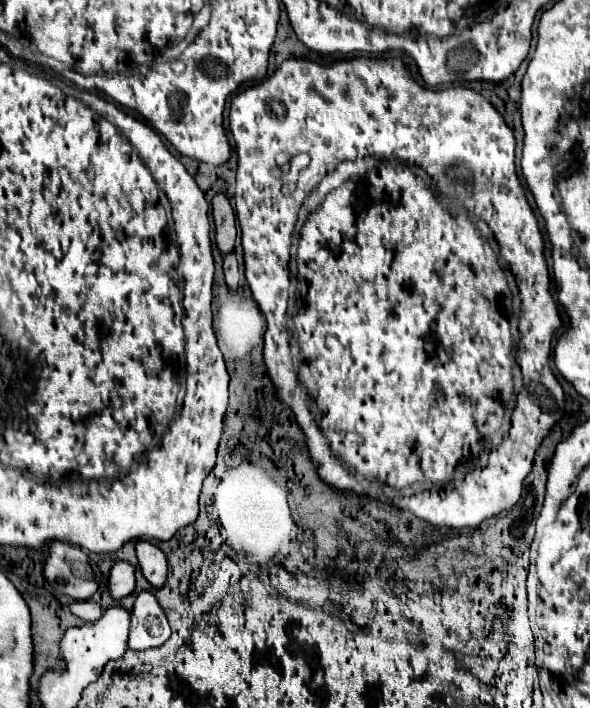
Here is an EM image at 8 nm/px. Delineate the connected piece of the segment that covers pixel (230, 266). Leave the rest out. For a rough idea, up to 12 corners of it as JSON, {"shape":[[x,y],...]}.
{"shape":[[235,254],[223,258],[223,274],[229,290],[237,290],[239,266]]}

